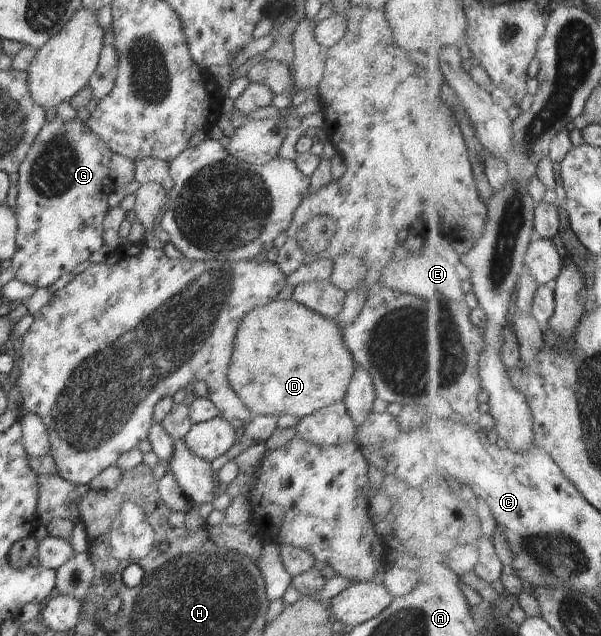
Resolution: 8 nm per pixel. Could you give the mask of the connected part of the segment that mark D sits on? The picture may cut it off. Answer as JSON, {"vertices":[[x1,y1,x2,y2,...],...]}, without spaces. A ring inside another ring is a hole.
{"vertices":[[274,300,246,313,236,329,234,349,228,365,228,379,232,391,238,395,253,416,290,416,296,419,343,401,355,361,345,346,341,331,327,317,294,300]]}

